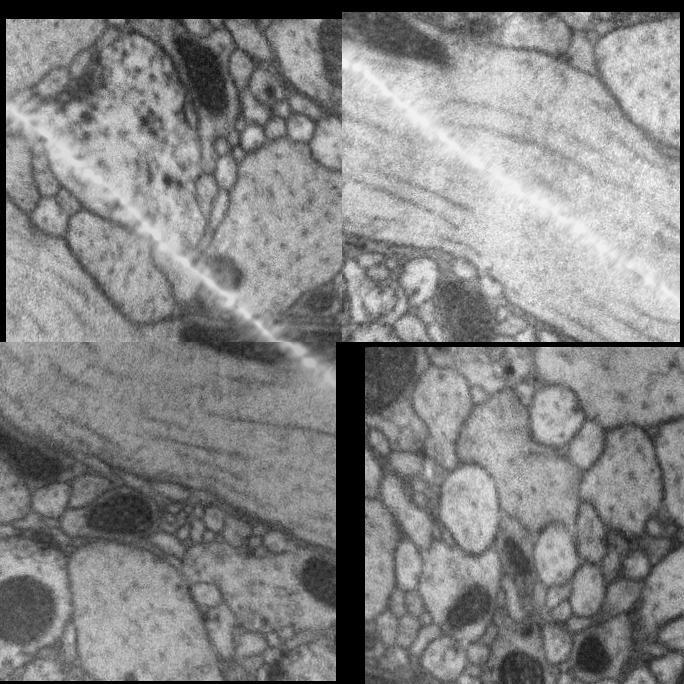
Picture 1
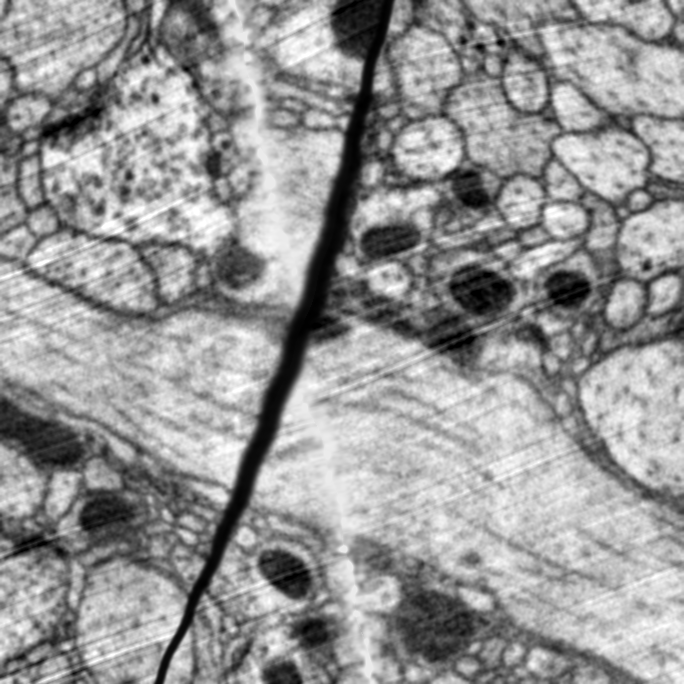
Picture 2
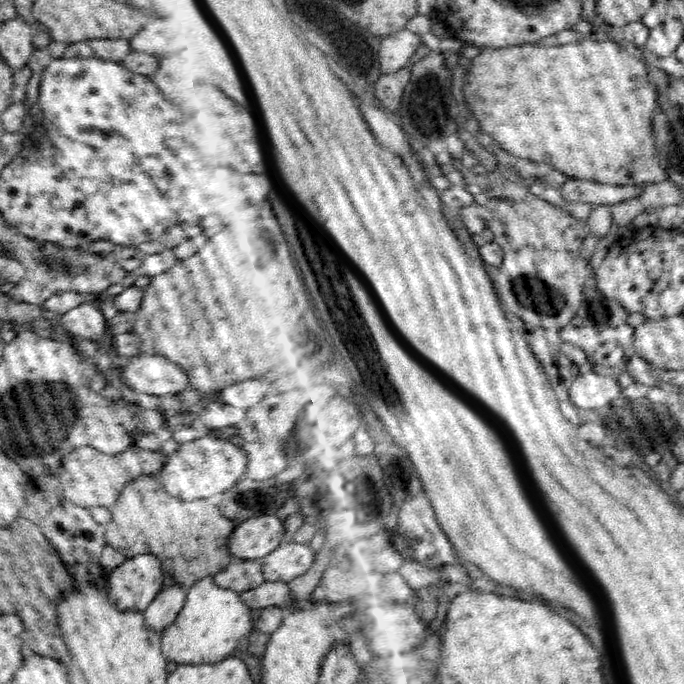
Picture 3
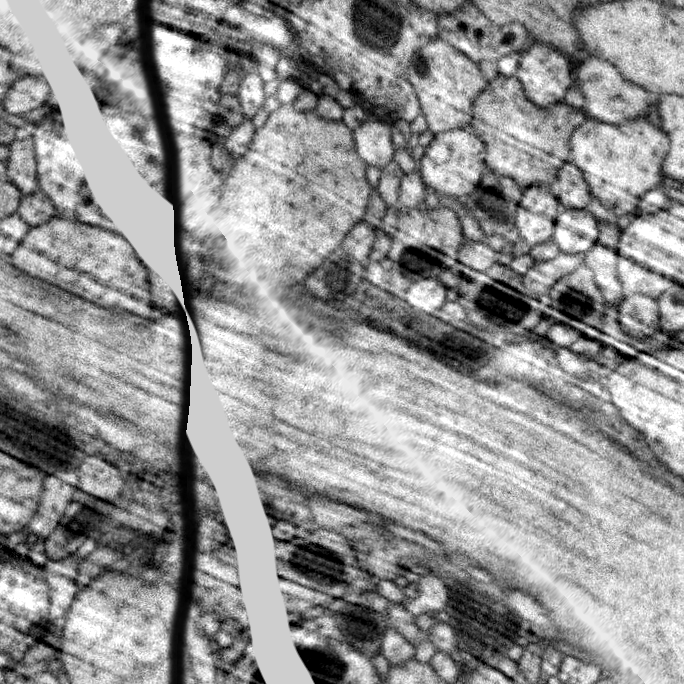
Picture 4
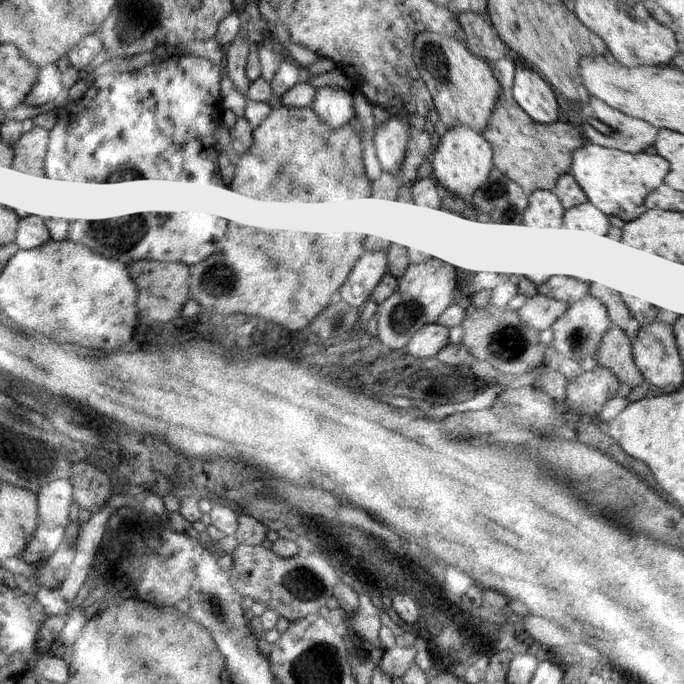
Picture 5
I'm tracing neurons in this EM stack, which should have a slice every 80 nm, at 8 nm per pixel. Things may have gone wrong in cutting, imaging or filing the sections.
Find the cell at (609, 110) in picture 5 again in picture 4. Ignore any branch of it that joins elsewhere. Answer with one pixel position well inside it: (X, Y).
(609, 98)

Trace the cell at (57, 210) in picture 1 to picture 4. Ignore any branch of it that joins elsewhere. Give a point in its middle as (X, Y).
(2, 239)

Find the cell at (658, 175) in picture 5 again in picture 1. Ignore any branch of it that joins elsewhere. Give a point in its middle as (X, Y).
(627, 485)

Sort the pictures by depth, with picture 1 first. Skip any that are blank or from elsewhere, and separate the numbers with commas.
1, 3, 2, 4, 5

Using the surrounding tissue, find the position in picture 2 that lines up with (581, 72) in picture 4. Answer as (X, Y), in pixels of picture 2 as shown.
(556, 90)

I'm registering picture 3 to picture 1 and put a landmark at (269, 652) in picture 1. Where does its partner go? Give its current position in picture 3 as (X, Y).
(610, 235)

